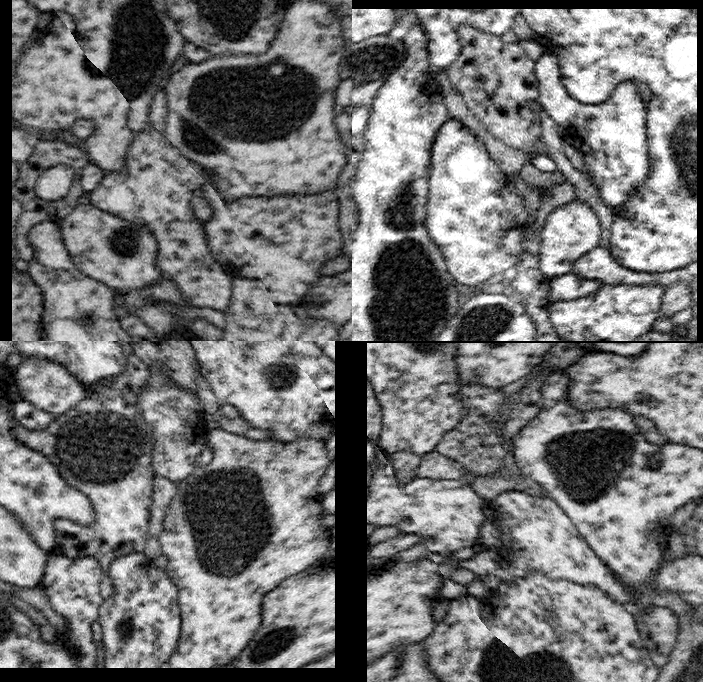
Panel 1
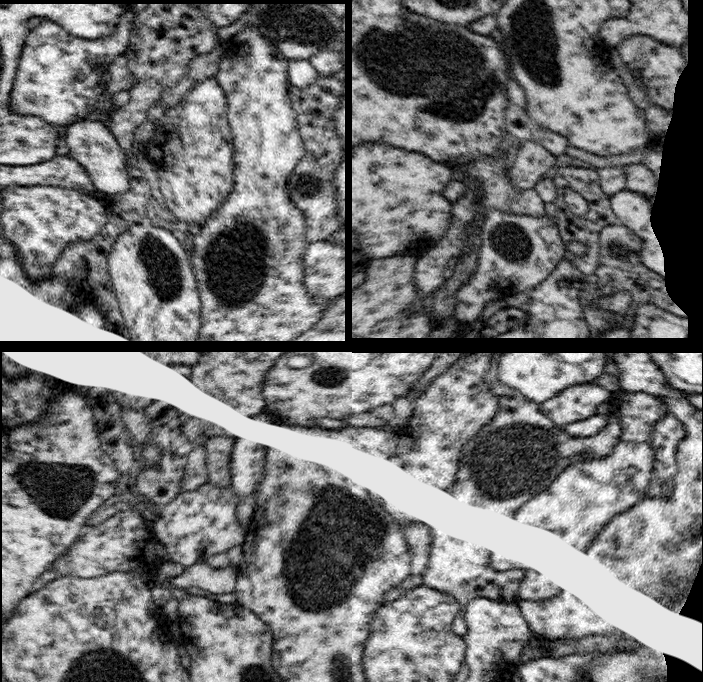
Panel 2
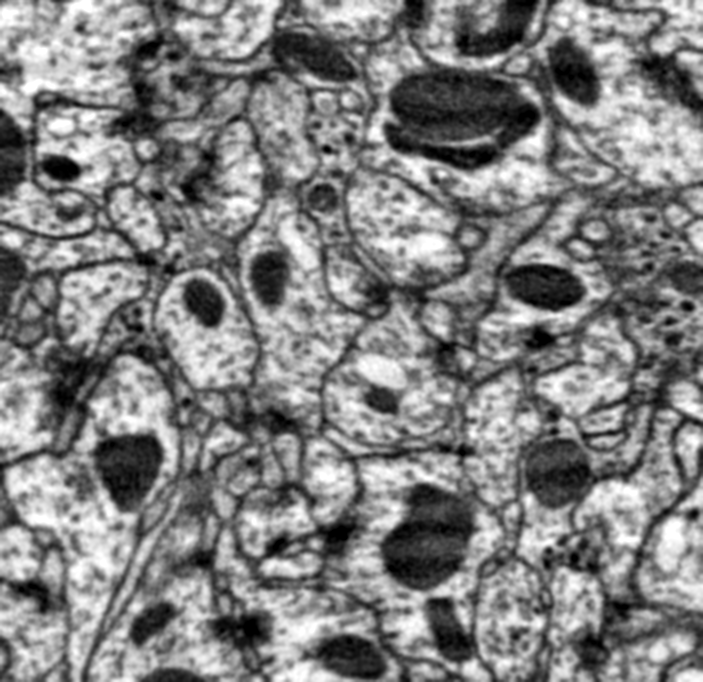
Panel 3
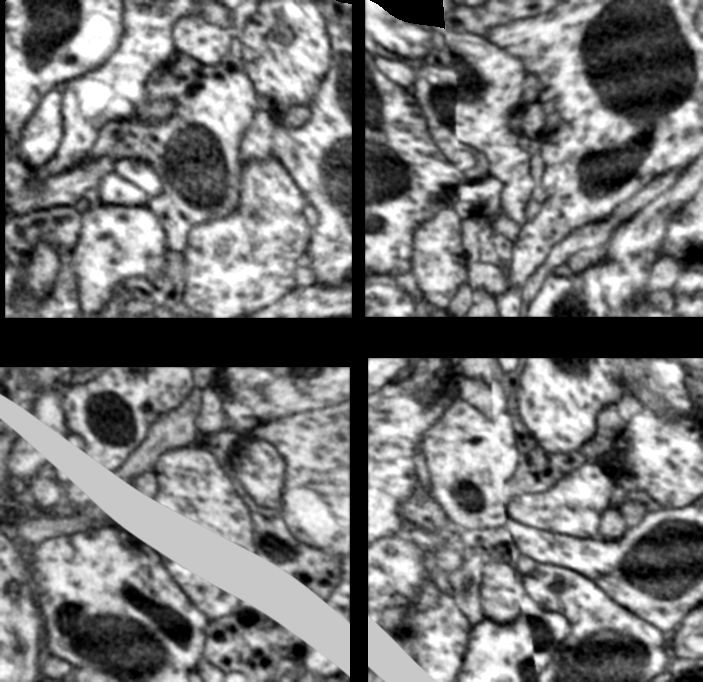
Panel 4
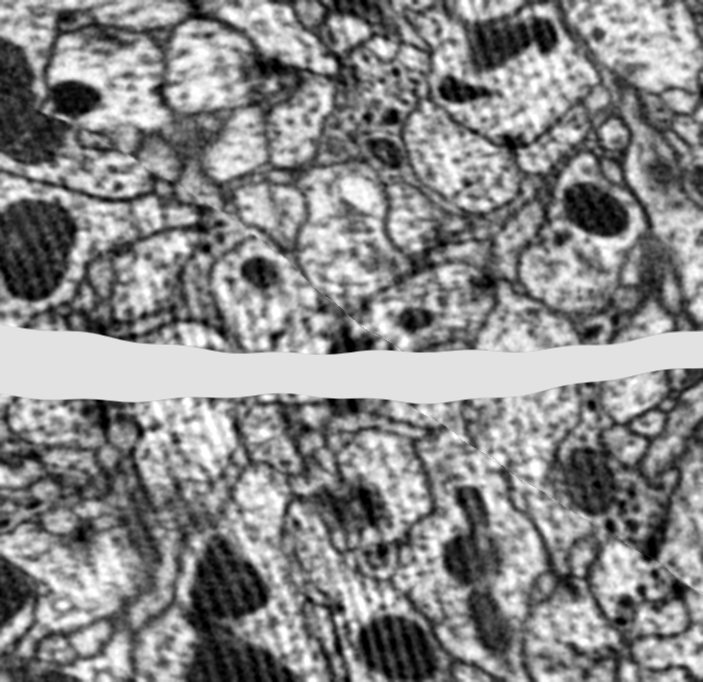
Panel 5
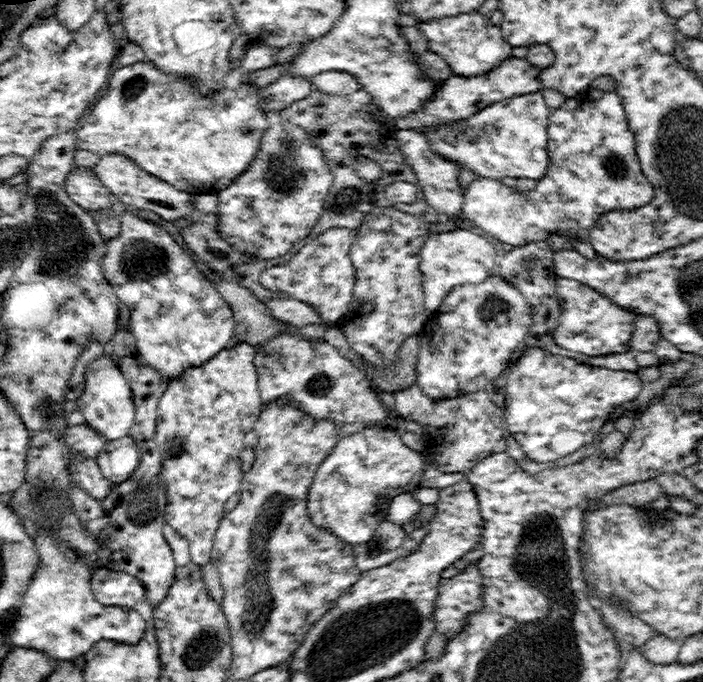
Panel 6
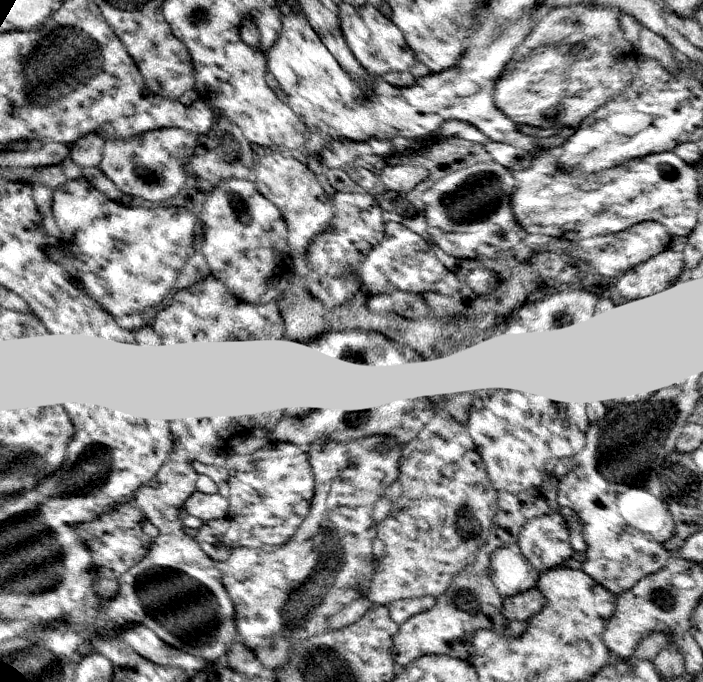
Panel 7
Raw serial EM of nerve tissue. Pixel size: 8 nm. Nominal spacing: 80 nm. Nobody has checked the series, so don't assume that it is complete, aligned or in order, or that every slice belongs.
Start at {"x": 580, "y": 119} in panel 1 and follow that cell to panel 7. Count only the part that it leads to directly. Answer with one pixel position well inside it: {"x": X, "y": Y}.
{"x": 231, "y": 78}

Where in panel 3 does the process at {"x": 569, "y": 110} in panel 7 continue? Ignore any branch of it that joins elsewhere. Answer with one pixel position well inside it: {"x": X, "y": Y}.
{"x": 359, "y": 1}

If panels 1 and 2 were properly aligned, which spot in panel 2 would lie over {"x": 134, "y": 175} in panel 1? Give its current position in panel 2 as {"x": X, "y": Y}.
{"x": 510, "y": 175}

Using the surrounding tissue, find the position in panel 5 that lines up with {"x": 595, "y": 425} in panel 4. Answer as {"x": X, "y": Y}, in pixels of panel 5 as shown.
{"x": 137, "y": 421}

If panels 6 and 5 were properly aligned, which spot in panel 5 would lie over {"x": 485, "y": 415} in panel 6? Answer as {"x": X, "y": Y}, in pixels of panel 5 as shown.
{"x": 258, "y": 423}

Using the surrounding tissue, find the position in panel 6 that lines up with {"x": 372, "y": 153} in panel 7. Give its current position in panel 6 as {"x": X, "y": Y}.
{"x": 410, "y": 161}

